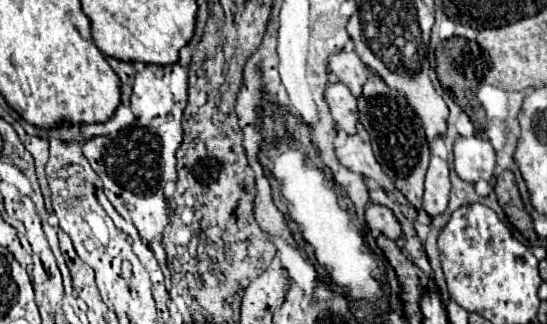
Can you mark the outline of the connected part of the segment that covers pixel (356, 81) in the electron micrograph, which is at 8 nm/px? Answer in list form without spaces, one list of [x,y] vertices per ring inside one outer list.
[[[340,50],[330,56],[328,66],[329,70],[334,72],[334,76],[340,82],[344,82],[350,88],[350,92],[358,98],[358,94],[362,92],[362,86],[366,82],[366,74],[370,72],[368,66],[358,58],[358,54]]]

